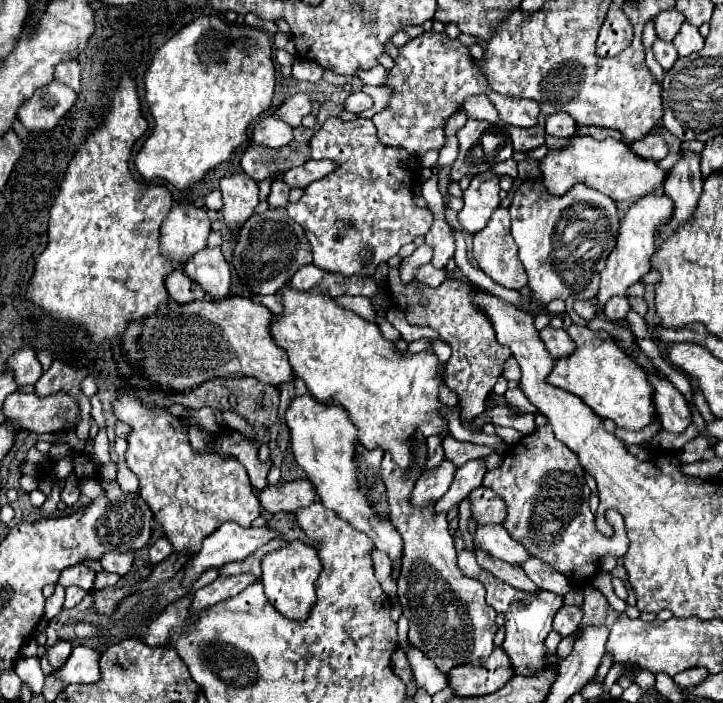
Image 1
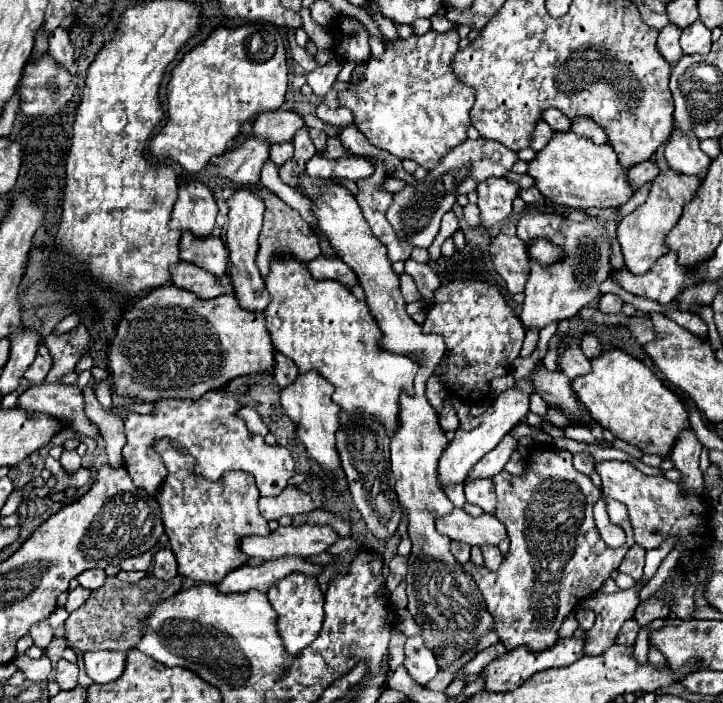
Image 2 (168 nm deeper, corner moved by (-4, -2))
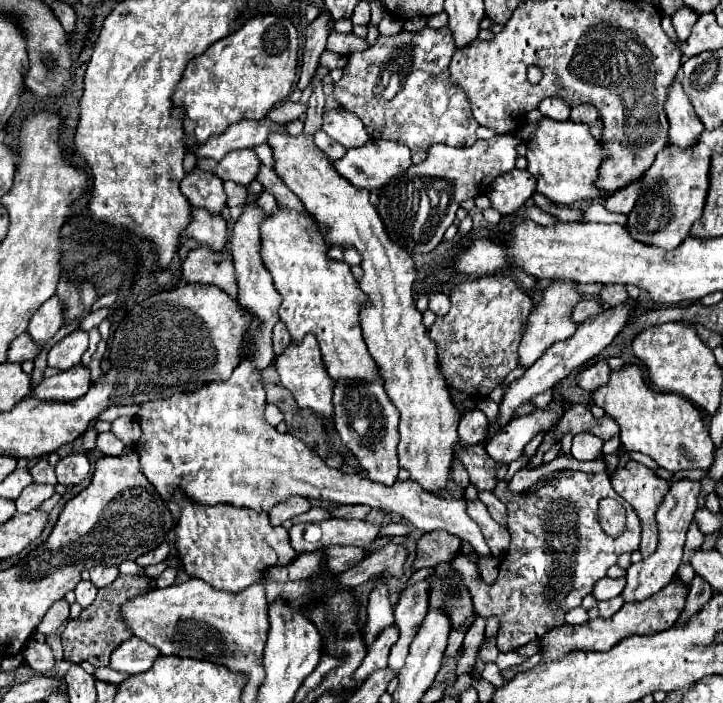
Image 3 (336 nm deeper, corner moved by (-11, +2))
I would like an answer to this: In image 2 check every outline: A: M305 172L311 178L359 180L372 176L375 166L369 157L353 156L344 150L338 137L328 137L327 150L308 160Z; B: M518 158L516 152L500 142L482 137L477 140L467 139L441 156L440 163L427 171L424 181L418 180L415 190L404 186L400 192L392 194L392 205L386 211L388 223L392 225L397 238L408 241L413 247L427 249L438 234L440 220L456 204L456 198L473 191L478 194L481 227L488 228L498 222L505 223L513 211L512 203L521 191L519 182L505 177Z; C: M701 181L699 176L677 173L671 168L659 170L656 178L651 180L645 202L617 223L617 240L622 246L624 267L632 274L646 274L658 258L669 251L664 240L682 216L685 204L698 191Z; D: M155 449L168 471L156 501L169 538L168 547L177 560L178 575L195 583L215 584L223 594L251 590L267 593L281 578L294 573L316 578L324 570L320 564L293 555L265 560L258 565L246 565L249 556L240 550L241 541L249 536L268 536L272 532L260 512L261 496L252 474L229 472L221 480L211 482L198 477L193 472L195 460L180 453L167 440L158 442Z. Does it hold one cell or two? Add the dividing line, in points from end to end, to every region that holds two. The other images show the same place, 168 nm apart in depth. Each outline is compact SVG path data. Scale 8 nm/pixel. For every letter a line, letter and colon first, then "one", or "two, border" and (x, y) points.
A: two, border (323, 154), (329, 158), (352, 156)
B: two, border (504, 177), (488, 177), (475, 188), (476, 190)
C: one
D: two, border (245, 565), (232, 569), (217, 585)

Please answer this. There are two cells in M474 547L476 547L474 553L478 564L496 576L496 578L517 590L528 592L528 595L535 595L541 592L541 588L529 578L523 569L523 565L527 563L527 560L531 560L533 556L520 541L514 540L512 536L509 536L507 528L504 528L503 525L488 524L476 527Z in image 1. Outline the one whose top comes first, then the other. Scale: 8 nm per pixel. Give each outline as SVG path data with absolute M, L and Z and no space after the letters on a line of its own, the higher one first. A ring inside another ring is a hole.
M500 524L476 527L474 547L512 567L523 567L527 560L533 558L528 549L509 536L507 528Z
M477 548L474 553L478 564L499 580L504 581L505 584L509 584L517 590L528 592L528 595L541 592L541 588L529 578L523 567L512 567L510 564L501 563L501 560L493 559L492 556Z

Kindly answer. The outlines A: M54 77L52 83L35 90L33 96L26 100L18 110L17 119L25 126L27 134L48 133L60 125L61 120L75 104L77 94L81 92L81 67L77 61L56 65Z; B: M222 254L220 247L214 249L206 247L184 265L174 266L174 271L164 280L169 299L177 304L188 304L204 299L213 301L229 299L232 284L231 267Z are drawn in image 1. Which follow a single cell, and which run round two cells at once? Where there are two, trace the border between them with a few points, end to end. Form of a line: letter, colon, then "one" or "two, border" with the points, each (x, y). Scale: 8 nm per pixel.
A: two, border (55, 79), (64, 83), (76, 95)
B: two, border (182, 266), (183, 272), (204, 292), (205, 298)

